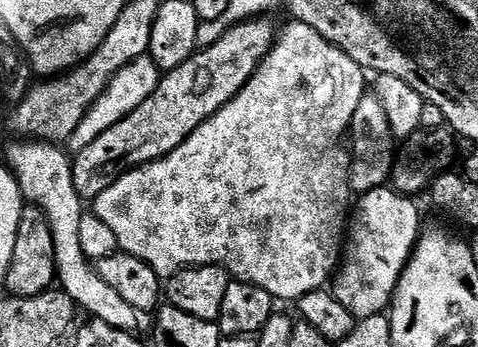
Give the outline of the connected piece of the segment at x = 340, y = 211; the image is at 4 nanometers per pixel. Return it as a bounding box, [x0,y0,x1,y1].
[92,21,368,300]

